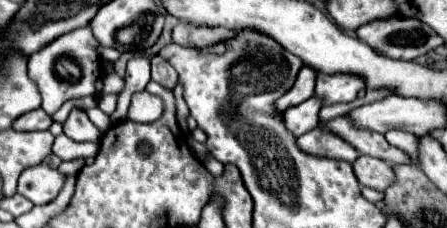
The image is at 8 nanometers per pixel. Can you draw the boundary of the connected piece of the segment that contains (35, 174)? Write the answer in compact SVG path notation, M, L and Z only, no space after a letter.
M41 163L35 167L29 167L21 173L17 193L33 201L33 205L45 205L55 199L55 195L61 191L65 183L65 175L57 169Z

